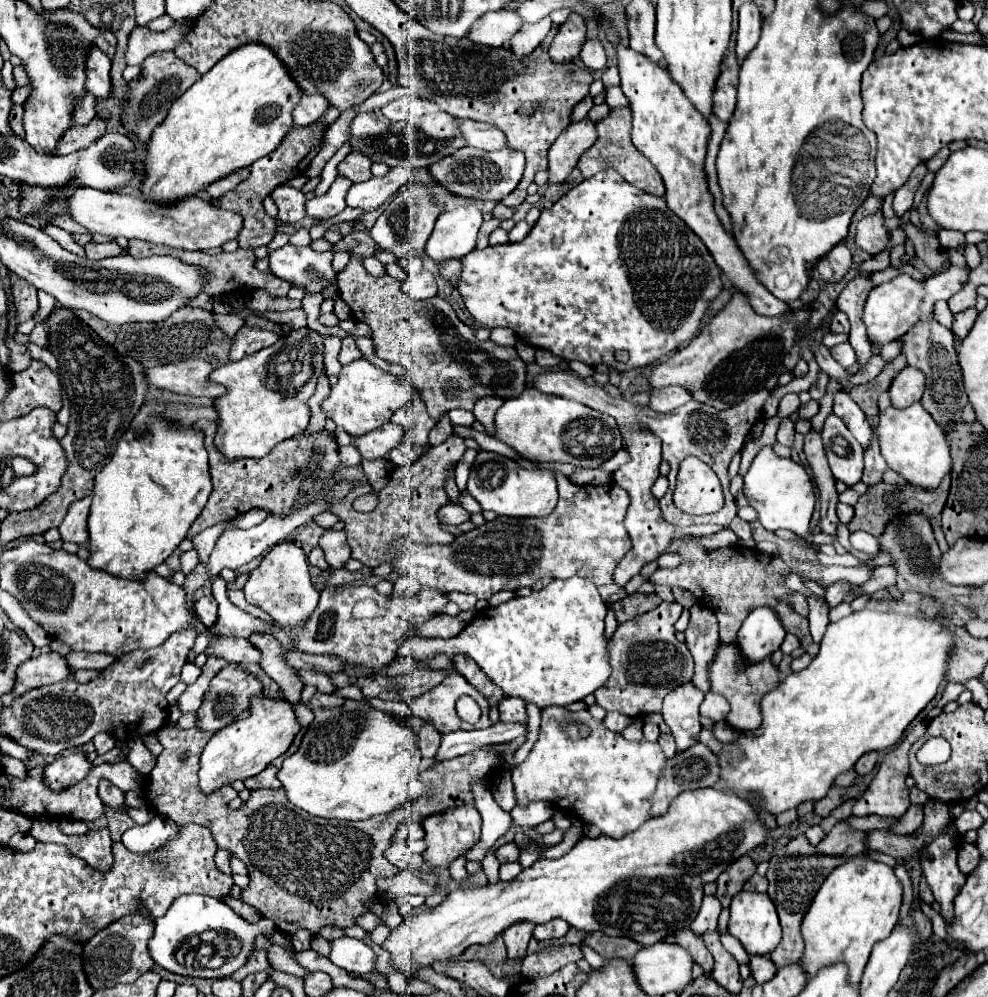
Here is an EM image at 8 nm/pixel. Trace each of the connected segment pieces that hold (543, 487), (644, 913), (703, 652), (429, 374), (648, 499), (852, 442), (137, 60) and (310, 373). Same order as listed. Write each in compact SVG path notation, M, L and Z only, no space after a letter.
M484 450L478 452L470 470L468 492L480 502L482 510L492 510L500 516L544 518L556 508L558 502L556 474L552 470L526 470L516 460Z
M716 788L688 790L672 800L670 810L664 816L644 822L636 832L618 840L608 836L580 838L576 846L558 860L538 860L532 868L526 868L510 882L496 882L494 886L474 886L454 890L436 910L408 916L398 930L390 932L384 948L390 950L394 966L404 972L406 978L416 978L416 970L434 960L444 962L456 958L464 948L472 944L492 942L504 928L514 922L530 920L544 924L554 918L566 920L570 926L584 932L604 932L608 936L628 936L642 946L664 940L668 934L688 928L696 918L702 902L702 888L706 882L714 882L734 860L754 850L766 840L768 826L760 820L756 808L732 792Z
M694 604L690 608L690 612L692 612L690 624L688 624L684 634L686 634L686 646L692 652L692 658L696 664L692 684L706 694L710 690L706 668L716 654L718 624L716 624L716 614L710 608Z
M352 256L346 270L338 274L338 288L342 300L352 308L352 314L356 320L366 322L372 328L372 340L376 354L390 362L400 364L410 372L410 380L416 384L420 398L426 404L428 414L438 422L442 414L462 408L472 410L474 402L482 396L500 396L500 398L514 398L526 388L526 364L518 356L514 346L498 346L492 340L478 340L474 330L466 326L454 312L454 308L434 296L428 300L414 300L408 294L404 294L400 280L392 276L380 276L374 278L368 274L362 266L362 258Z
M622 428L622 436L624 436L624 448L628 450L630 454L630 462L626 462L624 466L620 466L616 472L614 472L614 480L616 484L620 484L628 496L630 496L630 506L628 506L628 512L626 512L626 530L628 534L632 534L632 548L626 552L626 556L616 564L614 568L614 582L618 586L624 586L634 574L640 572L640 568L644 566L644 562L650 562L654 560L674 538L680 538L684 534L694 534L694 536L704 536L704 534L712 534L712 532L718 532L722 530L720 526L712 526L712 524L702 524L702 526L688 526L688 528L680 528L680 526L672 526L672 524L666 524L662 520L662 512L658 508L658 498L654 498L654 494L650 492L652 490L652 484L656 482L658 478L658 466L660 466L660 440L656 434L652 434L648 428L638 428L638 430L632 430L632 428Z
M830 414L824 422L822 438L834 478L844 482L848 488L858 484L862 478L860 466L864 468L864 450L860 448L860 442L852 436L852 432L846 428L846 424L838 416Z
M176 20L174 26L164 32L136 26L130 34L126 62L134 66L134 64L142 64L146 56L152 56L156 52L174 52L174 48L180 46L180 42L184 40L186 32L192 30L192 24L194 20Z
M306 328L292 330L290 334L282 336L276 344L250 354L248 358L242 358L238 362L228 362L220 368L216 368L210 374L210 380L216 380L228 388L228 394L216 400L216 410L220 414L218 420L218 432L216 432L216 446L228 460L234 458L262 458L266 456L278 442L304 434L306 426L310 422L310 408L308 400L316 390L318 378L324 370L324 336Z

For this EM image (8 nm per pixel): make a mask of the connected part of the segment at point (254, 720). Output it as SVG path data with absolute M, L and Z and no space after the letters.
M262 694L260 698L252 700L250 712L252 714L248 718L238 720L216 732L206 744L200 756L200 770L198 770L200 790L204 794L212 794L220 790L224 784L232 784L234 780L244 780L260 774L274 758L278 758L290 748L294 736L300 730L300 724L294 716L290 702Z

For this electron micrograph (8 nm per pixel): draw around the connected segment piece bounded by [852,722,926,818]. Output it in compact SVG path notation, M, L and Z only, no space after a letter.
M924 722L916 724L916 726L906 734L906 738L902 740L902 744L900 744L896 750L892 750L892 752L884 758L884 762L880 764L880 770L878 770L878 774L874 776L874 780L870 782L868 790L856 800L856 804L854 804L854 808L852 808L852 814L854 814L854 816L870 816L870 814L876 814L876 816L900 818L900 816L908 810L908 806L910 806L910 802L908 802L908 788L906 788L906 784L904 784L904 778L908 776L908 750L910 750L910 746L912 746L920 736L924 736L924 730L926 730L926 724L924 724Z

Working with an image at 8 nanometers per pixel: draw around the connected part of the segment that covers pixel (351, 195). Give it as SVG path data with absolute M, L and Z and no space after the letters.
M390 168L390 172L384 178L370 178L362 184L352 184L352 188L346 194L346 204L350 208L360 208L364 214L376 210L382 202L386 202L390 196L398 192L408 180L412 178L412 172L408 168Z

